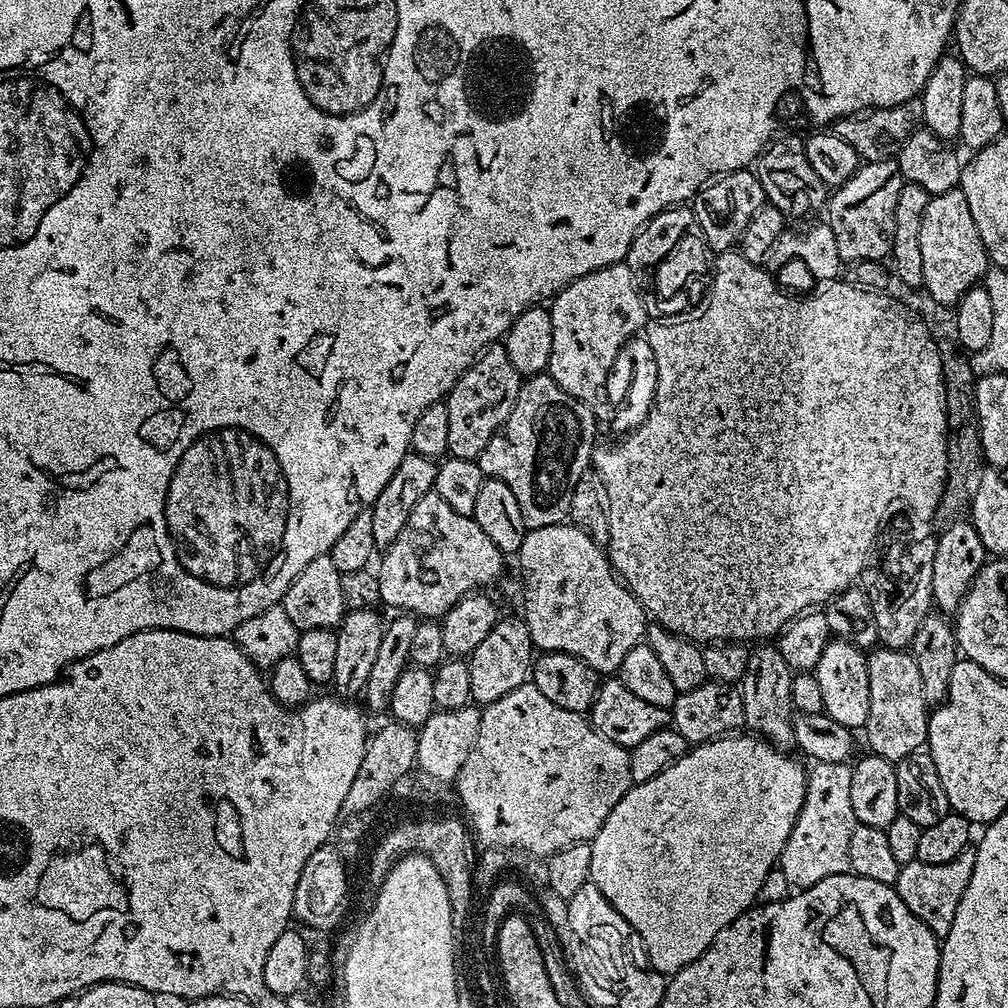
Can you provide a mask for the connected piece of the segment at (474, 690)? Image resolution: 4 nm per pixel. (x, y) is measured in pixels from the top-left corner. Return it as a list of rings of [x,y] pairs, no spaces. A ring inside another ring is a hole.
[[[523,619],[497,620],[495,626],[482,638],[478,650],[467,657],[470,670],[470,694],[477,705],[487,706],[498,702],[498,698],[506,698],[510,690],[518,690],[518,686],[529,683],[534,663],[534,645],[530,638],[530,630]]]

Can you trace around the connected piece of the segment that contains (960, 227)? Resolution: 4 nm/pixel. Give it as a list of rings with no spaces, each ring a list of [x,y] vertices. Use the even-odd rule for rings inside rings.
[[[957,186],[946,194],[931,197],[922,218],[923,291],[928,291],[936,304],[955,306],[983,281],[989,267],[988,252],[982,246],[978,226],[974,226],[964,191]]]

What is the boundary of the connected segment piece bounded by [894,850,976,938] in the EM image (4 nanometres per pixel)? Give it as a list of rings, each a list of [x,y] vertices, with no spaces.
[[[969,850],[958,854],[958,858],[941,864],[914,859],[909,864],[903,865],[897,874],[894,887],[902,902],[906,902],[910,911],[938,938],[947,936],[950,926],[954,926],[958,902],[962,902],[962,894],[970,882],[970,874],[974,874],[975,857],[975,851]]]

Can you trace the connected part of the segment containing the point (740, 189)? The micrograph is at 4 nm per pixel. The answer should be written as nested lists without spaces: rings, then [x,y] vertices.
[[[741,170],[738,172],[725,172],[723,176],[713,179],[711,183],[700,189],[691,201],[690,207],[698,226],[704,235],[704,243],[709,249],[713,248],[713,253],[719,254],[735,249],[740,242],[740,236],[746,230],[746,226],[750,222],[750,218],[754,218],[754,214],[758,214],[758,210],[764,207],[766,197],[762,190],[762,182],[760,177],[752,170]]]

